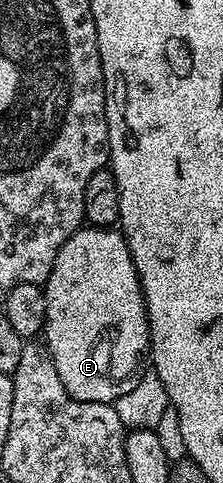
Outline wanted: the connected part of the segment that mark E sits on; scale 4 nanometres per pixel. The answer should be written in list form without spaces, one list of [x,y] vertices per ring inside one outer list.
[[[81,227],[73,236],[65,239],[61,251],[57,251],[57,259],[53,259],[53,267],[49,271],[49,275],[43,285],[43,294],[45,295],[45,323],[43,324],[41,337],[48,351],[51,352],[53,367],[57,367],[57,375],[61,379],[61,383],[69,396],[78,401],[92,401],[93,403],[110,405],[114,403],[119,396],[125,395],[127,391],[131,391],[133,387],[137,386],[138,380],[141,379],[144,373],[145,362],[149,357],[151,336],[149,335],[147,308],[145,307],[145,299],[143,298],[143,288],[137,275],[137,267],[131,258],[127,240],[123,238],[123,234],[118,228]]]

